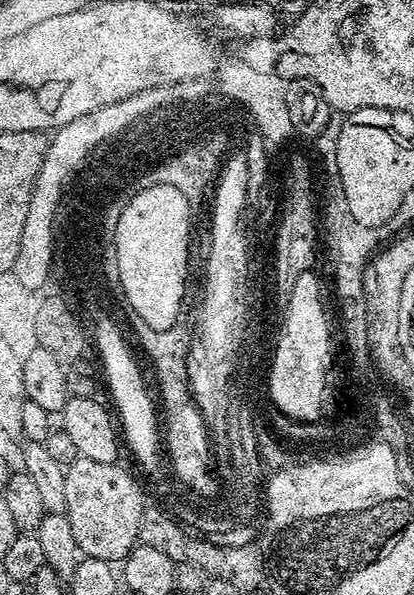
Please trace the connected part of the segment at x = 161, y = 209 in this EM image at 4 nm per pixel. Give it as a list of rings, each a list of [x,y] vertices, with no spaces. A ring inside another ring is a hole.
[[[172,188],[138,193],[122,210],[118,221],[118,272],[127,307],[154,330],[164,330],[164,324],[172,324],[176,304],[180,304],[180,280],[190,280],[190,249],[184,244],[184,232],[188,232],[188,211],[180,193]]]

